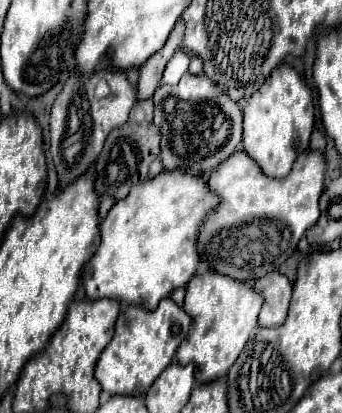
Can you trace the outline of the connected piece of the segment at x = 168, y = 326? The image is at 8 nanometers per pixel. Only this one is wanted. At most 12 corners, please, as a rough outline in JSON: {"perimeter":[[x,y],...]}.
{"perimeter":[[171,298],[127,306],[95,366],[109,394],[145,394],[189,332]]}

